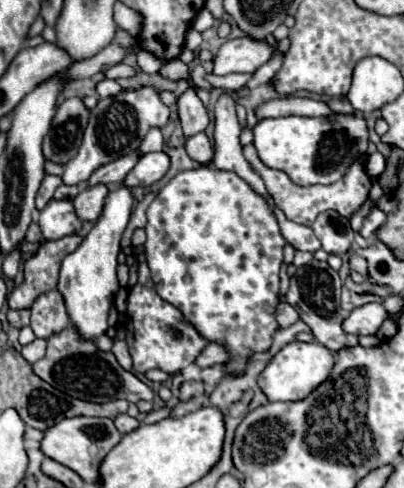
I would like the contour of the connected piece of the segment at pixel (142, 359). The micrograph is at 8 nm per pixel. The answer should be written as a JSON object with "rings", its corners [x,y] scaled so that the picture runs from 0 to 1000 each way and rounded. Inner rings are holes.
{"rings":[[[359,537],[344,541],[339,582],[319,594],[309,680],[334,762],[364,762],[374,754],[394,754],[408,758],[413,766],[438,766],[458,750],[478,746],[483,734],[498,725],[498,717],[512,709],[512,697],[478,672],[478,664],[463,660],[458,648],[433,627],[394,611],[374,574],[374,557]]]}

